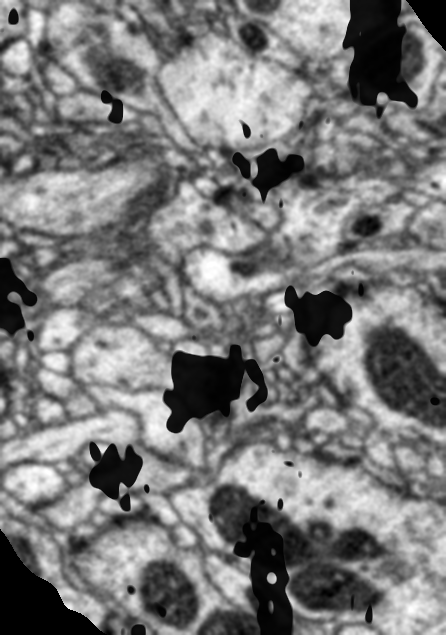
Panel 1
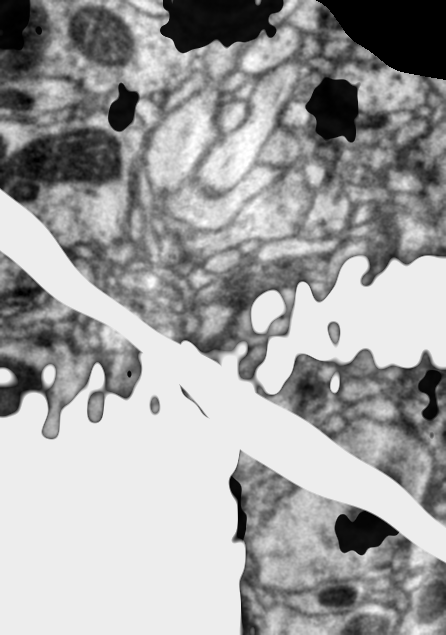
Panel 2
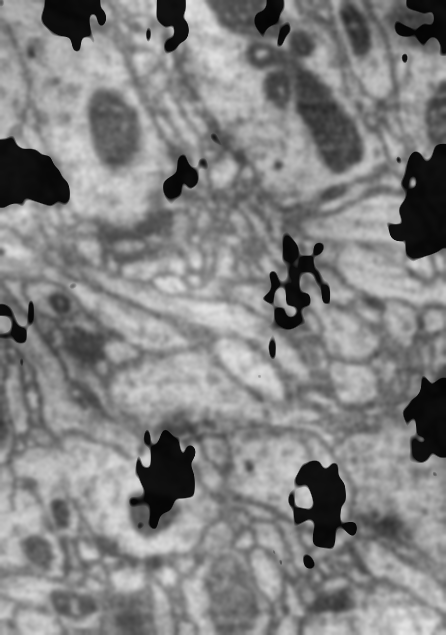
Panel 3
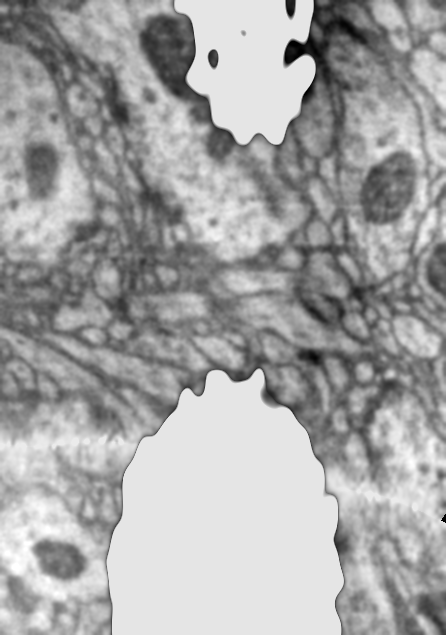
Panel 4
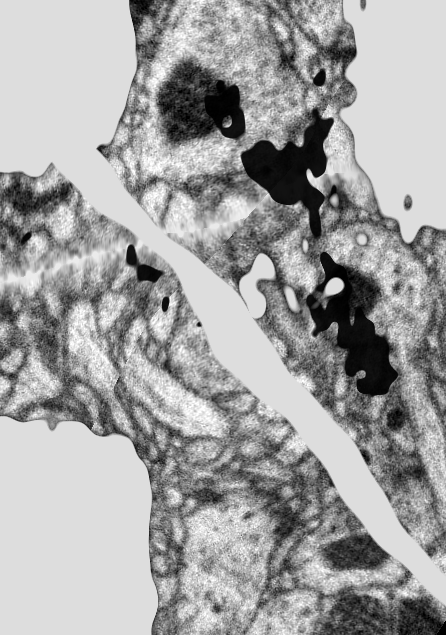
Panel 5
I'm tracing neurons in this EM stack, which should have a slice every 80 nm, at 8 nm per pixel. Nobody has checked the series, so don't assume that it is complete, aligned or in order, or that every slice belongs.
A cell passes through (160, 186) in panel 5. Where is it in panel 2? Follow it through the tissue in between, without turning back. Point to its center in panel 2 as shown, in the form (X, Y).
(330, 213)

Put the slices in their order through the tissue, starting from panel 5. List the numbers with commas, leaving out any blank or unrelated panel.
5, 4, 3, 2, 1

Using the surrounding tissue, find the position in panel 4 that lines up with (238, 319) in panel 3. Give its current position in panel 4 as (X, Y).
(162, 372)

